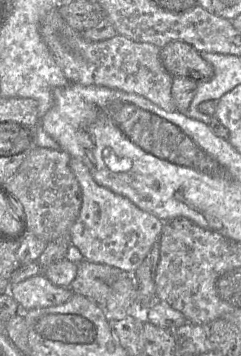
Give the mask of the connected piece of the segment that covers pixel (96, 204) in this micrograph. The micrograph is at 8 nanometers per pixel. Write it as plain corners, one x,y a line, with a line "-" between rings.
71,157
69,167
82,192
79,216
70,229
70,244
77,247
84,259
134,273
152,246
159,240
164,221
140,209
128,198
99,185
82,160

